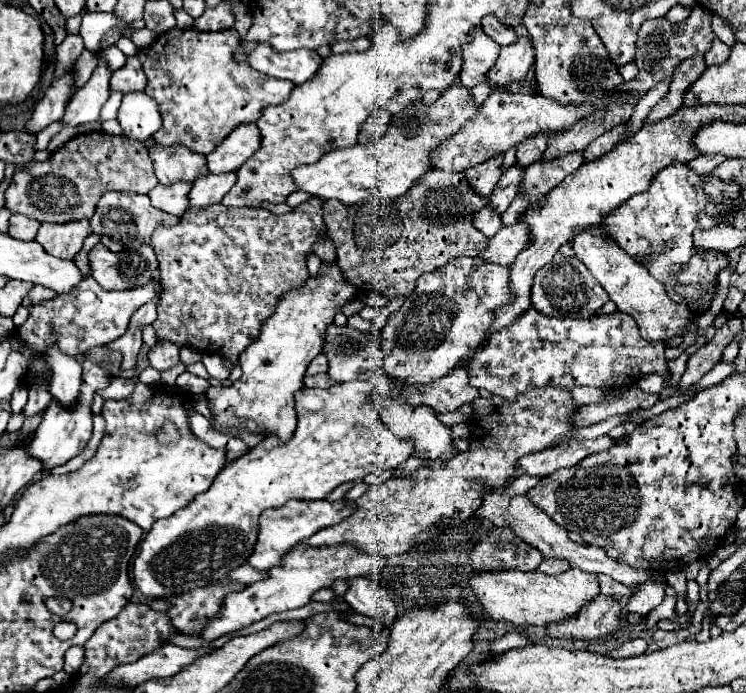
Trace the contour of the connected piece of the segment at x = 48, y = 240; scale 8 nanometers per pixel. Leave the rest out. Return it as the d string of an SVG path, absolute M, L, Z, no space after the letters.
M78 221L70 225L50 225L42 223L36 241L44 247L46 253L58 259L74 259L82 249L84 239L90 235L88 221Z

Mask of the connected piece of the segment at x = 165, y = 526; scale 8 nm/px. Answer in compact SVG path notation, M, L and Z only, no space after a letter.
M376 375L370 381L340 383L330 387L330 391L302 387L296 393L298 427L294 431L294 437L286 445L278 445L278 441L262 441L244 457L234 461L234 465L226 465L218 473L210 489L198 495L190 505L186 505L186 509L180 509L172 517L156 521L152 525L132 565L132 579L140 593L146 597L168 597L218 581L228 571L246 563L250 549L254 549L254 541L258 535L258 517L264 509L280 507L290 499L324 499L326 493L346 481L358 481L364 479L368 473L390 471L404 463L414 453L414 445L410 445L410 441L406 439L392 435L384 427L378 403L372 403L370 395L380 395L380 401L384 401L388 397L396 397L398 393L394 391L388 375Z

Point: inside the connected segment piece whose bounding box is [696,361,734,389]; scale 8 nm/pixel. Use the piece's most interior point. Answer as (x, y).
(721, 370)

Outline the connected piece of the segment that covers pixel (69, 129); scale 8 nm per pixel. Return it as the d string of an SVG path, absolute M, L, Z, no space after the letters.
M98 57L98 67L94 69L90 81L68 103L66 113L62 117L64 127L52 139L52 143L48 145L48 151L56 151L66 141L70 141L76 135L76 131L74 131L76 125L82 125L82 123L90 123L90 121L98 121L100 119L100 107L106 103L106 99L110 95L110 75L112 73L108 71L104 59Z

